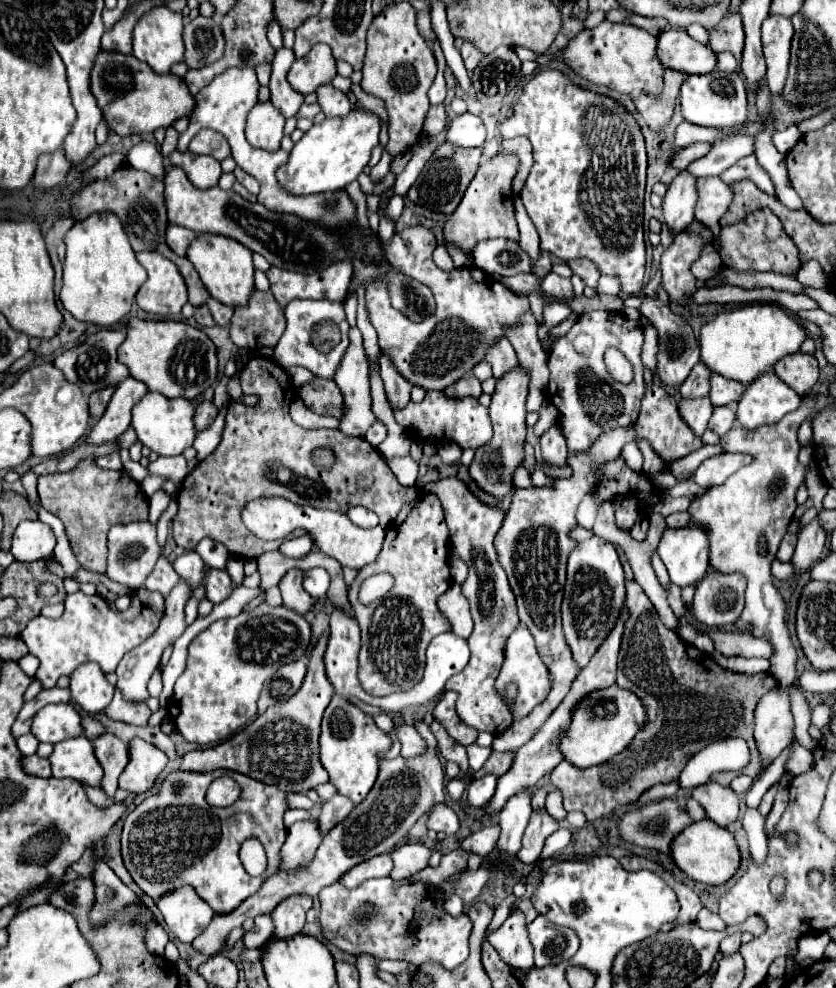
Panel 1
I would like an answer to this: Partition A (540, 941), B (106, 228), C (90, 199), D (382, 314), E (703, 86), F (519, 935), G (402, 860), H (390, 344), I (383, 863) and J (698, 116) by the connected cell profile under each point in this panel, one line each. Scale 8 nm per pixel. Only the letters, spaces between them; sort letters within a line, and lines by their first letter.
A
B
C
D H
E J
F
G
I

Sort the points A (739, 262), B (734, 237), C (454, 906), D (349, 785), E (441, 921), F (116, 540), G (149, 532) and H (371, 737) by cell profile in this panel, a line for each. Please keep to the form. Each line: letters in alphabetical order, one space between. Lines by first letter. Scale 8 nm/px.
A B
C
D H
E
F G

